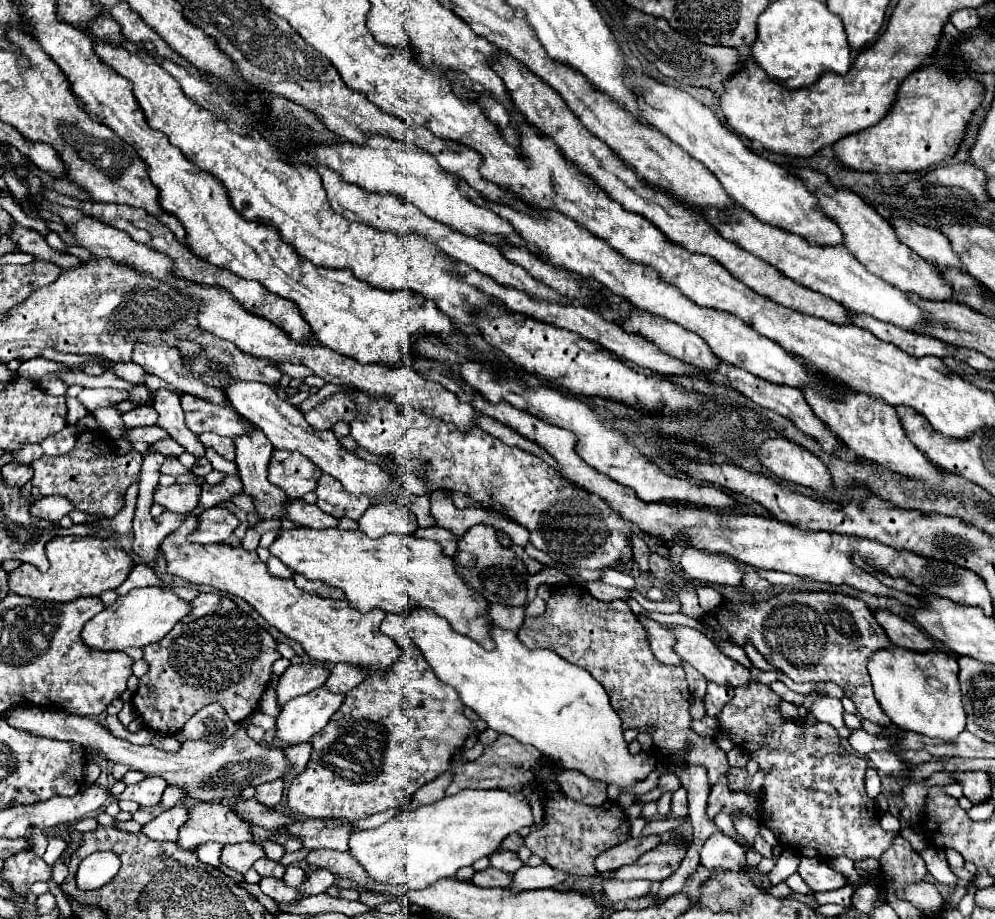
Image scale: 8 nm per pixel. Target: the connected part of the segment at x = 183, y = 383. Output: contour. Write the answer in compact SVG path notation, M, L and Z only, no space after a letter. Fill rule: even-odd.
M135 343L133 361L141 365L147 373L161 377L163 381L167 381L169 385L183 393L205 399L209 403L221 403L225 407L231 405L221 389L205 385L205 381L199 375L193 375L193 371L189 371L181 353L175 347Z

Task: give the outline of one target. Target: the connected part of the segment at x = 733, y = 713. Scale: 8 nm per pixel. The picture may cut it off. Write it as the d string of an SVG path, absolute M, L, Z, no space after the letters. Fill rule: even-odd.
M751 681L745 687L735 687L735 697L721 709L721 715L717 717L721 729L731 737L731 741L747 751L747 755L759 763L759 769L765 771L759 823L769 827L783 847L791 847L803 857L825 861L839 856L849 857L853 861L867 857L877 859L891 845L895 833L881 829L877 803L865 793L865 773L869 769L867 759L849 753L833 725L819 721L795 723L793 719L785 719L781 715L779 703L781 697L767 685Z

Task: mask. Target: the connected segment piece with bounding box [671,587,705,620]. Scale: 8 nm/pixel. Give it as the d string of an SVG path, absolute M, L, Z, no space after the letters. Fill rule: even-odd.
M671 587L671 589L675 591L681 602L681 612L683 614L697 620L705 615L705 611L700 606L698 596L695 595L693 588L683 587L683 589L679 589L679 587Z

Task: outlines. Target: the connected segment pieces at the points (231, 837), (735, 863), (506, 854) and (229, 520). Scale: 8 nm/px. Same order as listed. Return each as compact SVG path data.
M197 803L189 807L189 823L181 827L177 845L192 850L206 842L235 844L253 842L249 823L237 817L237 813L223 803Z
M717 831L701 849L701 865L711 871L741 871L745 867L745 849Z
M497 851L497 853L493 853L491 857L491 865L493 867L497 867L497 869L501 869L501 871L505 871L505 873L515 873L523 863L519 861L519 857L517 857L517 853L513 853L513 851Z
M211 507L205 509L199 517L199 527L193 531L193 535L189 535L189 539L193 539L193 543L221 543L225 541L233 529L239 525L239 519L235 517L235 513L231 513L227 507Z

